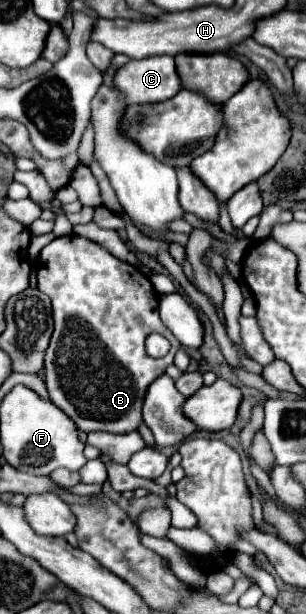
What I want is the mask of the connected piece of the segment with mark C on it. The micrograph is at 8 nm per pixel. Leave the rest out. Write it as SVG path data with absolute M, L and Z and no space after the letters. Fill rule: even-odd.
M146 57L146 59L132 59L122 69L116 71L114 87L118 87L126 103L160 103L172 99L180 89L182 83L176 73L174 57Z

